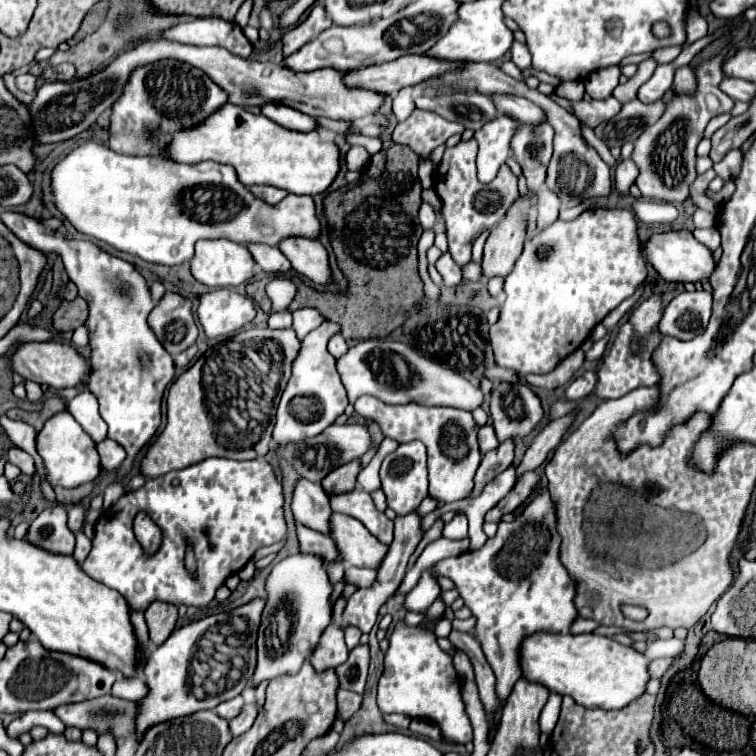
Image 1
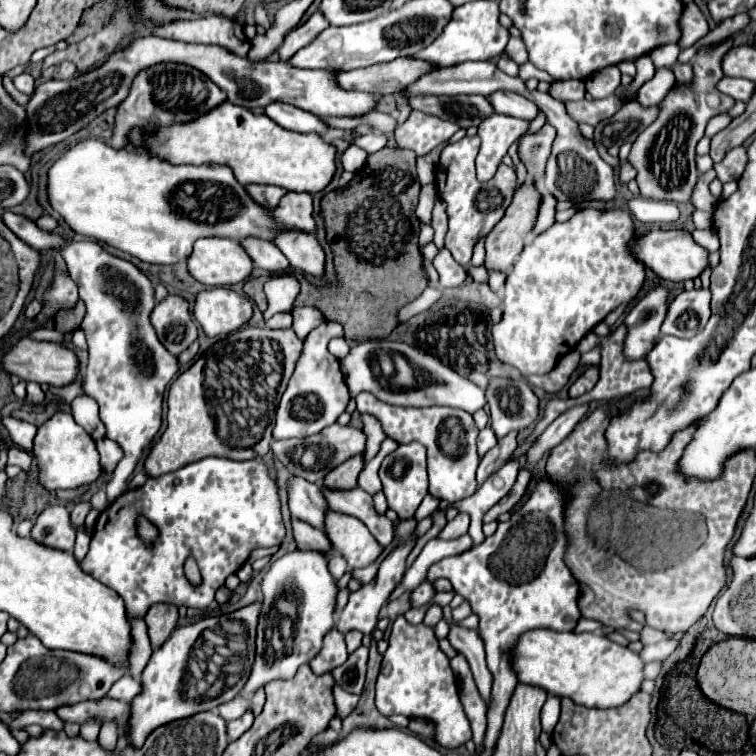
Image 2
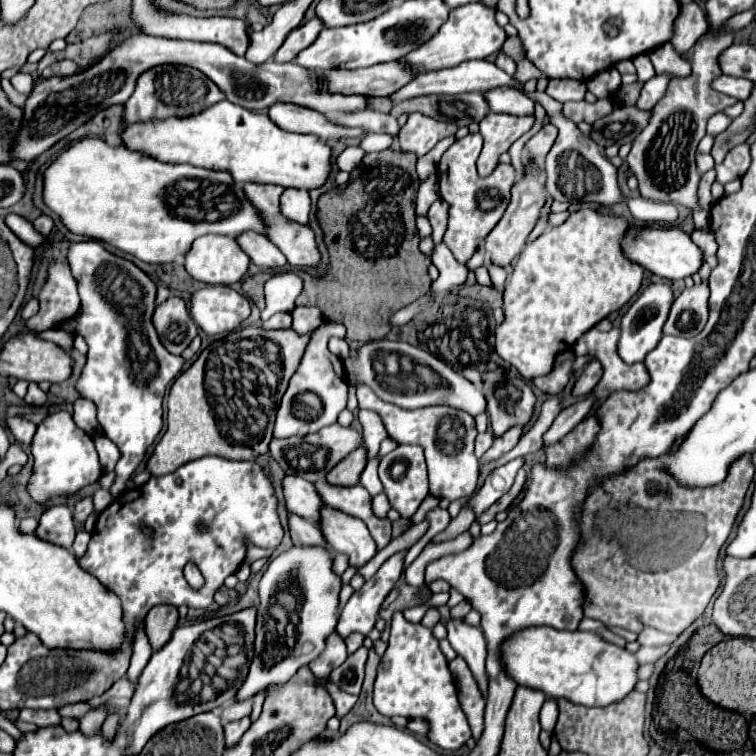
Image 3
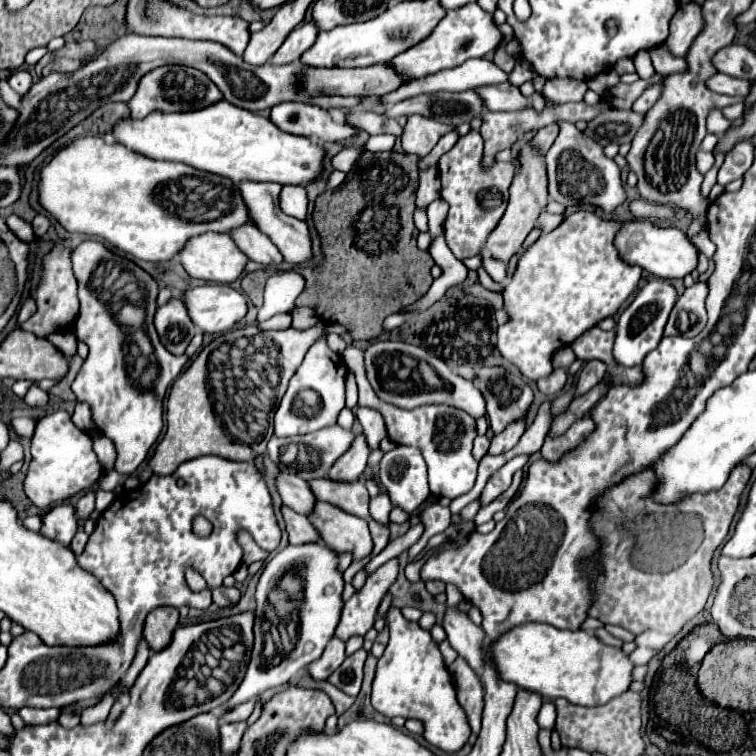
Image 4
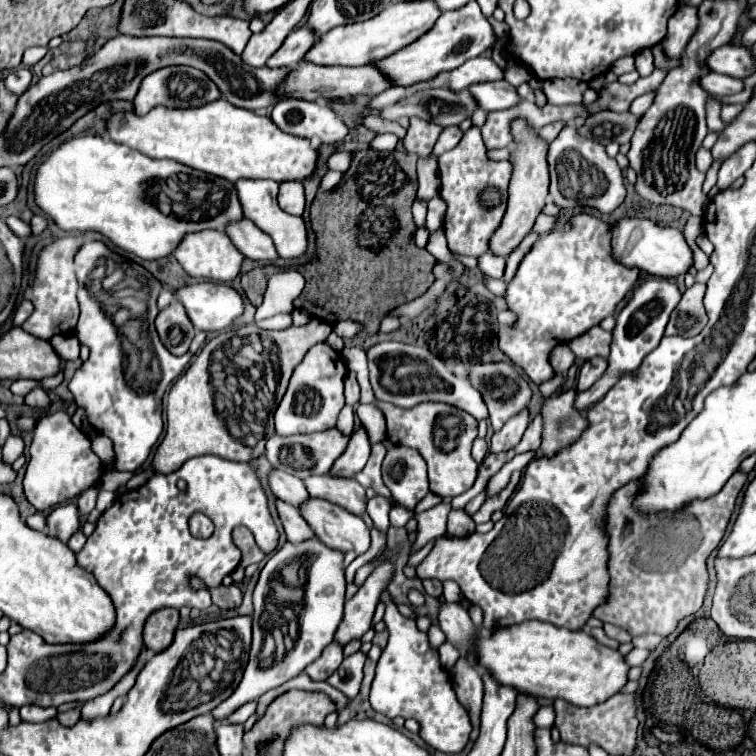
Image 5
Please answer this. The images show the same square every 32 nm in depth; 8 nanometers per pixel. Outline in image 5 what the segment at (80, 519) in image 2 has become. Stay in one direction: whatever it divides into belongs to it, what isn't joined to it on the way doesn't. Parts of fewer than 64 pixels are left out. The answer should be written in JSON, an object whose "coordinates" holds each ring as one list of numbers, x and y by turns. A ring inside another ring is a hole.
{"coordinates":[[92,486,92,488,86,488,80,496,78,496,78,510,80,510,80,516,88,516,92,510,94,510,94,504,96,504,96,498,98,498,98,492,100,488]]}

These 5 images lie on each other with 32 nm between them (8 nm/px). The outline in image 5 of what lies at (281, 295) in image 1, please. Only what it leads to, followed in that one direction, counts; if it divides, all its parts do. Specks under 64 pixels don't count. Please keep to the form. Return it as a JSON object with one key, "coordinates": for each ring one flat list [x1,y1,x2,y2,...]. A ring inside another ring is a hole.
{"coordinates":[[286,270,270,276,264,302,256,308,254,320,262,320,278,312,292,312,294,310,292,302,302,294,302,288,304,288,304,278,296,270]]}

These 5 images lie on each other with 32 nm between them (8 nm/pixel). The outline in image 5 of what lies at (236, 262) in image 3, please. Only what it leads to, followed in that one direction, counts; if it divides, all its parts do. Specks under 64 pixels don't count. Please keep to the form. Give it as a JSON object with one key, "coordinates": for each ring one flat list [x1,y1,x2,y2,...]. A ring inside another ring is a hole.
{"coordinates":[[204,230,204,232,192,232,184,236,180,242,180,248,176,248,174,258,182,264,182,268,196,278,206,278,212,282,230,282,238,276,244,256,236,250,236,246,230,242,230,238,222,230]]}

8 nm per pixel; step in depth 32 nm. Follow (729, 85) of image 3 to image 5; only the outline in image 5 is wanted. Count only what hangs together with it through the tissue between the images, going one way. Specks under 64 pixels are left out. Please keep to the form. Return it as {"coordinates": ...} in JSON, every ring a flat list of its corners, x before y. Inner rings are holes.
{"coordinates":[[708,72,708,76,702,76,700,84,708,94,714,94,714,96,730,96,744,90,742,80,724,76,724,74,714,74,714,72]]}

